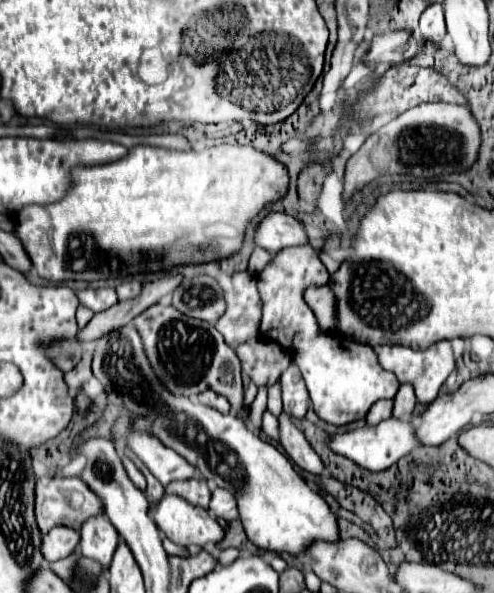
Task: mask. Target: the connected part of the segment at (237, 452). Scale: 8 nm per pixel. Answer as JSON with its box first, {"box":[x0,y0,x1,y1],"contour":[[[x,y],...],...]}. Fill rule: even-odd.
{"box":[93,325,341,557],"contour":[[[129,325],[121,331],[113,331],[97,343],[93,375],[107,393],[121,397],[127,409],[153,419],[155,425],[151,433],[161,439],[161,443],[193,463],[211,485],[223,487],[235,495],[239,519],[249,541],[257,547],[297,557],[315,541],[337,543],[341,539],[337,517],[331,513],[327,501],[303,481],[277,447],[259,439],[235,415],[221,415],[217,409],[201,403],[193,405],[191,399],[169,395],[169,391],[161,387],[161,381],[153,375],[145,359],[141,337],[135,327]]]}

